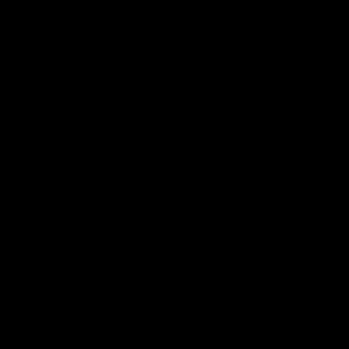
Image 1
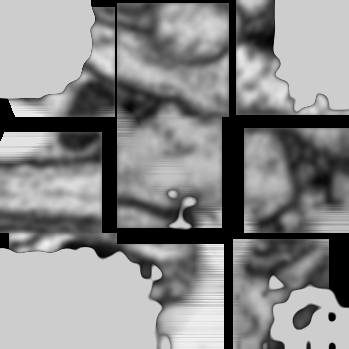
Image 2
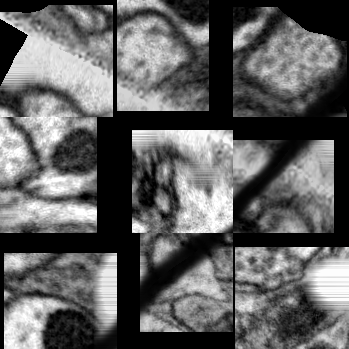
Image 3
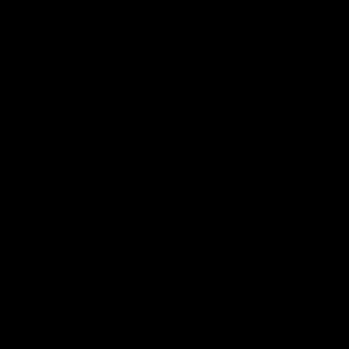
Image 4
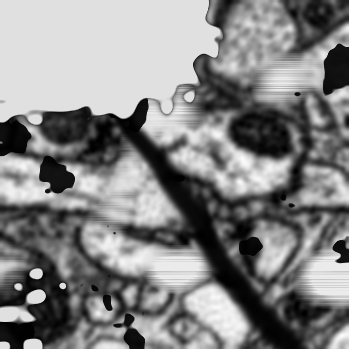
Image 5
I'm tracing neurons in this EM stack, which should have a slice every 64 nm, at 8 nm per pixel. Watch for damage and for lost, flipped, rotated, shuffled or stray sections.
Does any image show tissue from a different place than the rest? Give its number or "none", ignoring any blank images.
none

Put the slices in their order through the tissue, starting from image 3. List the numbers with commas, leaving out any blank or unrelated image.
3, 5, 2

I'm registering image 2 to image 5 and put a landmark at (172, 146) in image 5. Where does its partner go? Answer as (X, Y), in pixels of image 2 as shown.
(251, 82)

